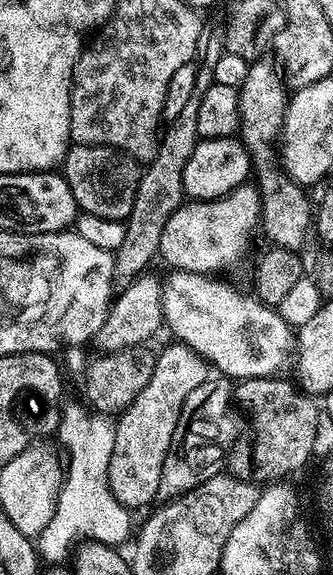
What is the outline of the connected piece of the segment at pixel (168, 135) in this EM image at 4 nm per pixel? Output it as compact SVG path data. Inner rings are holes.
M212 66L201 67L195 82L195 90L186 105L163 129L159 150L153 160L147 163L146 169L140 175L138 193L135 194L134 206L125 223L127 230L122 246L114 253L114 272L122 280L132 280L141 275L160 249L161 234L170 214L184 202L184 172L186 162L193 153L194 146L199 143L197 134L198 105L201 94L214 82Z

